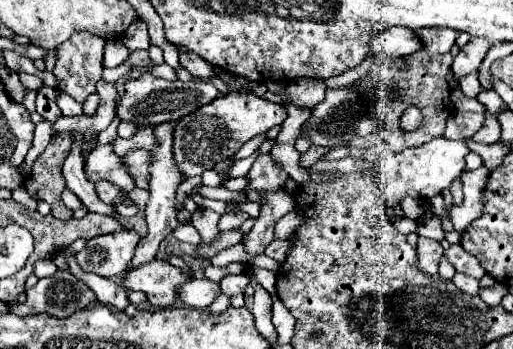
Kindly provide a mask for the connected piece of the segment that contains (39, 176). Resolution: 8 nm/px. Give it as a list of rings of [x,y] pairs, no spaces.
[[[56,133],[46,151],[34,161],[30,177],[24,181],[24,189],[30,197],[46,201],[52,207],[52,215],[58,219],[70,219],[72,211],[66,211],[62,203],[62,191],[66,189],[66,181],[62,175],[62,165],[72,149],[72,133]]]

